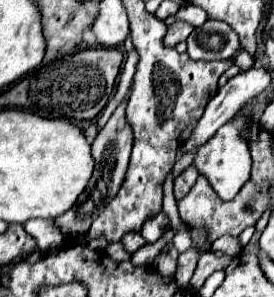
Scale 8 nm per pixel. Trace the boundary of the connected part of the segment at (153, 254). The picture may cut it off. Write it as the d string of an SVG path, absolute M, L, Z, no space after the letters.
M169 228L156 242L146 244L144 247L137 250L131 258L132 262L140 266L153 264L155 258L160 254L160 251L172 241L174 232L173 229Z

